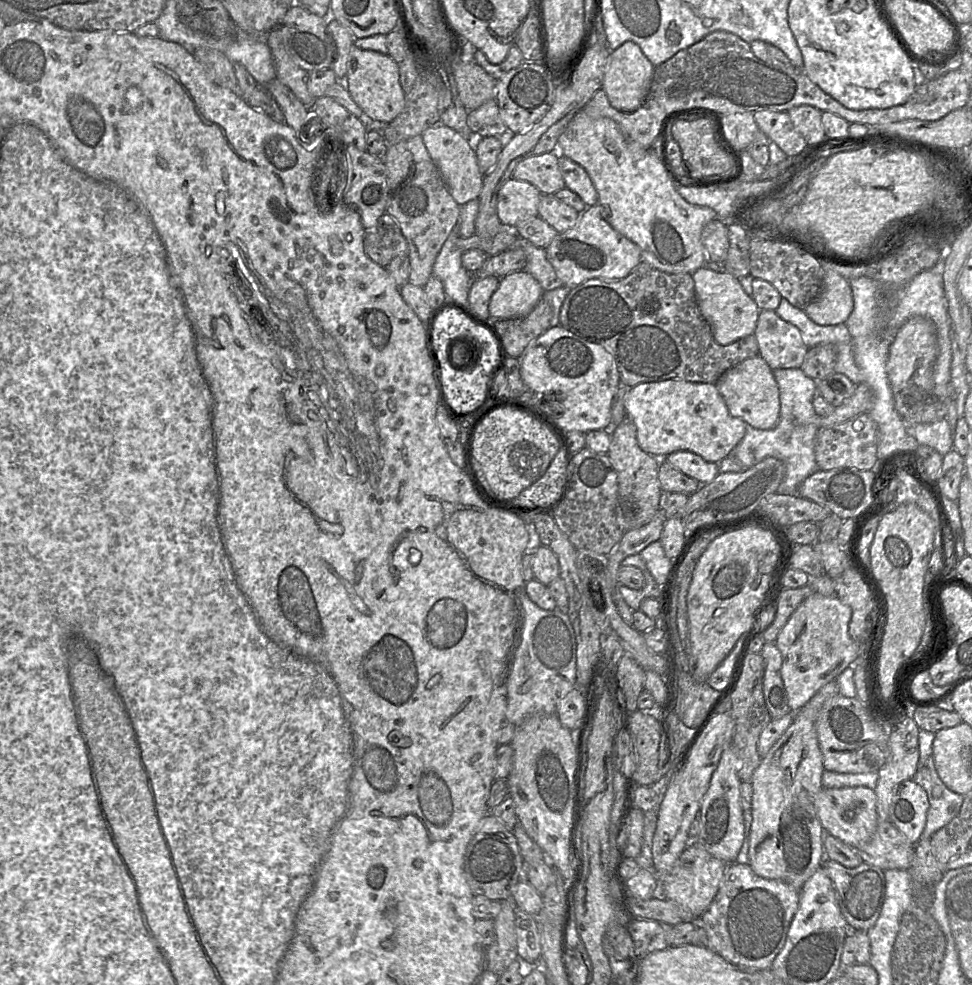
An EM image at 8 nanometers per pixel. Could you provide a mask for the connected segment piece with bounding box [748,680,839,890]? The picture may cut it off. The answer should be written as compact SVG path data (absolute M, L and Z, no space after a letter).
M832 680L799 709L791 725L762 757L750 780L753 791L749 865L758 876L784 881L798 890L825 859L825 830L815 809L825 770L816 720L824 704L836 695L839 695L838 683Z

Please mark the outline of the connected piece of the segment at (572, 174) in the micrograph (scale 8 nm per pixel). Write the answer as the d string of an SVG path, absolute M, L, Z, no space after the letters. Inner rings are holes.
M559 153L558 161L566 188L579 195L586 206L596 205L598 193L586 170L578 163Z

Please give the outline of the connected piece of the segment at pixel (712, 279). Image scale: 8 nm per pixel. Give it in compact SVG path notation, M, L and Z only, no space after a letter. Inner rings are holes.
M706 267L698 268L692 273L692 278L699 311L718 344L728 345L754 333L761 310L752 297L745 293L738 278L728 272L715 272Z

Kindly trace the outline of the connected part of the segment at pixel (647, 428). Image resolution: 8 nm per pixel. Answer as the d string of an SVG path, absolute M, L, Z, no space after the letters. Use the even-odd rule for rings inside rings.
M676 379L664 380L661 382L640 383L633 388L629 388L627 395L625 397L625 410L626 418L631 420L636 427L637 442L639 447L649 455L667 456L673 452L685 450L701 456L704 460L708 462L718 463L720 460L725 458L730 453L730 451L732 451L732 449L736 447L736 445L741 441L746 432L746 423L741 419L730 414L715 384L689 382Z

